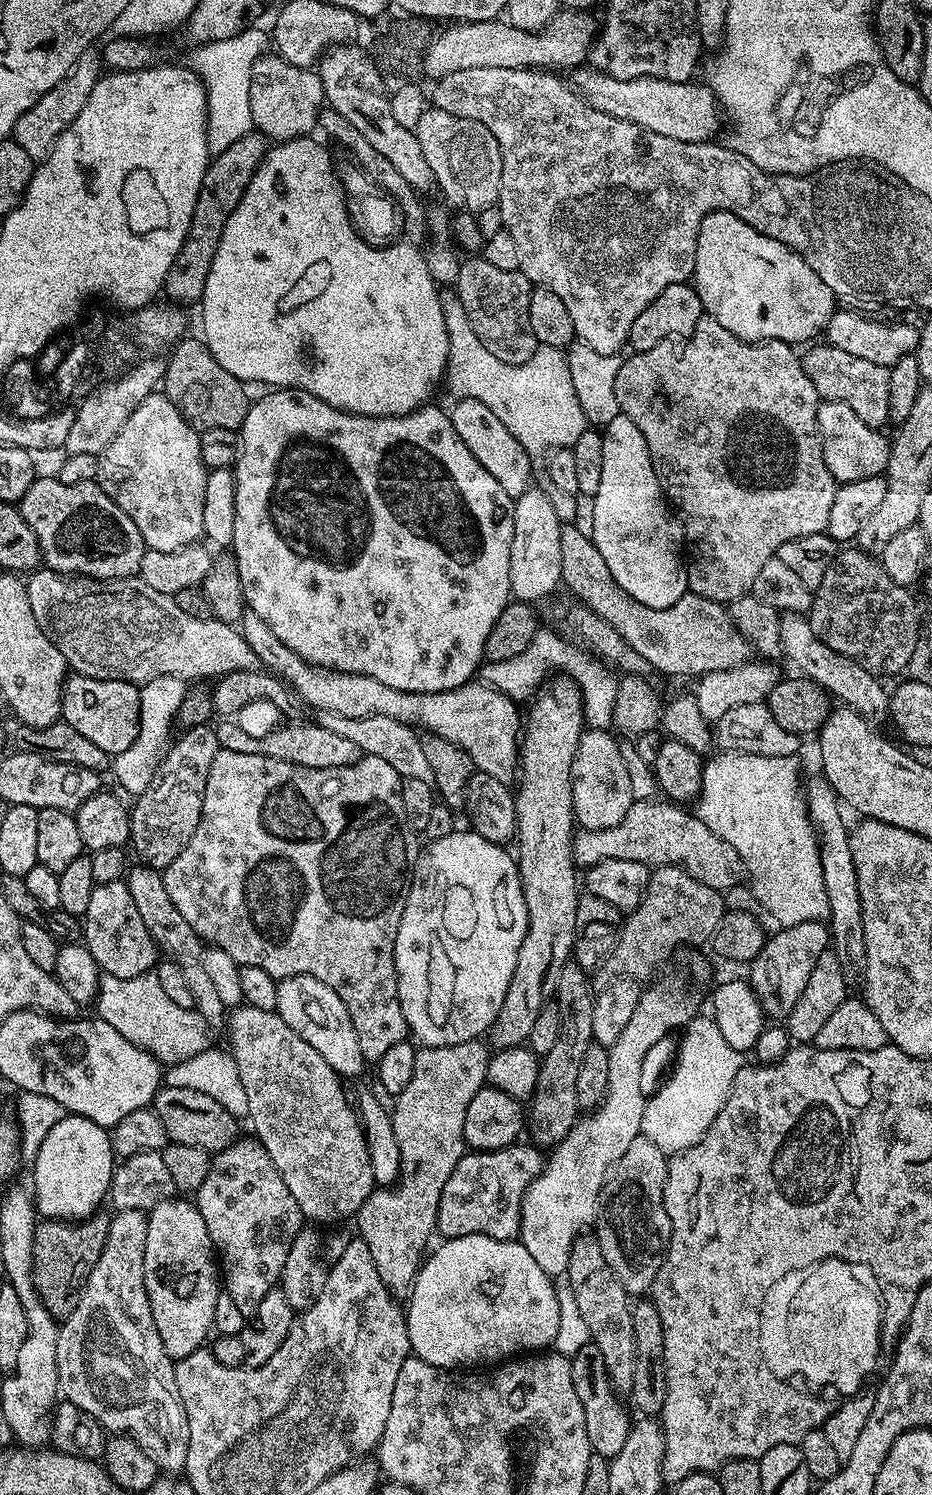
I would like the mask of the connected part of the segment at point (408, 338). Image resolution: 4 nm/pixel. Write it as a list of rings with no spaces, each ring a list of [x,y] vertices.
[[[311,135],[299,136],[293,140],[281,140],[273,143],[269,147],[268,152],[264,155],[264,161],[258,166],[256,173],[250,178],[246,186],[242,198],[238,202],[238,206],[234,206],[234,210],[230,214],[230,218],[226,218],[226,226],[222,230],[222,238],[218,242],[218,250],[214,254],[214,262],[210,266],[210,274],[208,275],[208,284],[220,284],[220,280],[288,280],[288,284],[284,284],[284,292],[288,292],[288,300],[296,300],[296,312],[300,312],[300,328],[296,328],[296,320],[292,320],[292,316],[288,316],[288,320],[284,320],[284,324],[288,324],[288,328],[202,328],[202,339],[208,345],[210,354],[214,354],[214,358],[218,362],[218,366],[222,366],[222,370],[230,373],[235,380],[241,382],[249,382],[253,380],[256,384],[272,384],[273,389],[279,390],[281,388],[300,388],[304,392],[314,394],[318,398],[322,398],[322,402],[326,402],[335,408],[341,408],[344,412],[353,412],[359,416],[405,416],[408,412],[415,412],[417,408],[425,403],[424,400],[432,392],[432,387],[436,383],[443,381],[446,376],[446,369],[448,366],[448,339],[446,338],[446,324],[444,322],[444,315],[442,314],[442,306],[440,305],[440,295],[438,287],[432,281],[434,276],[433,269],[428,268],[425,260],[425,253],[416,249],[415,243],[405,242],[406,244],[389,243],[387,246],[377,246],[375,243],[368,243],[359,235],[356,228],[351,222],[347,214],[347,206],[345,204],[345,190],[342,187],[341,181],[336,181],[336,172],[332,169],[332,160],[328,157],[328,152],[319,144],[318,141],[312,140]]]

